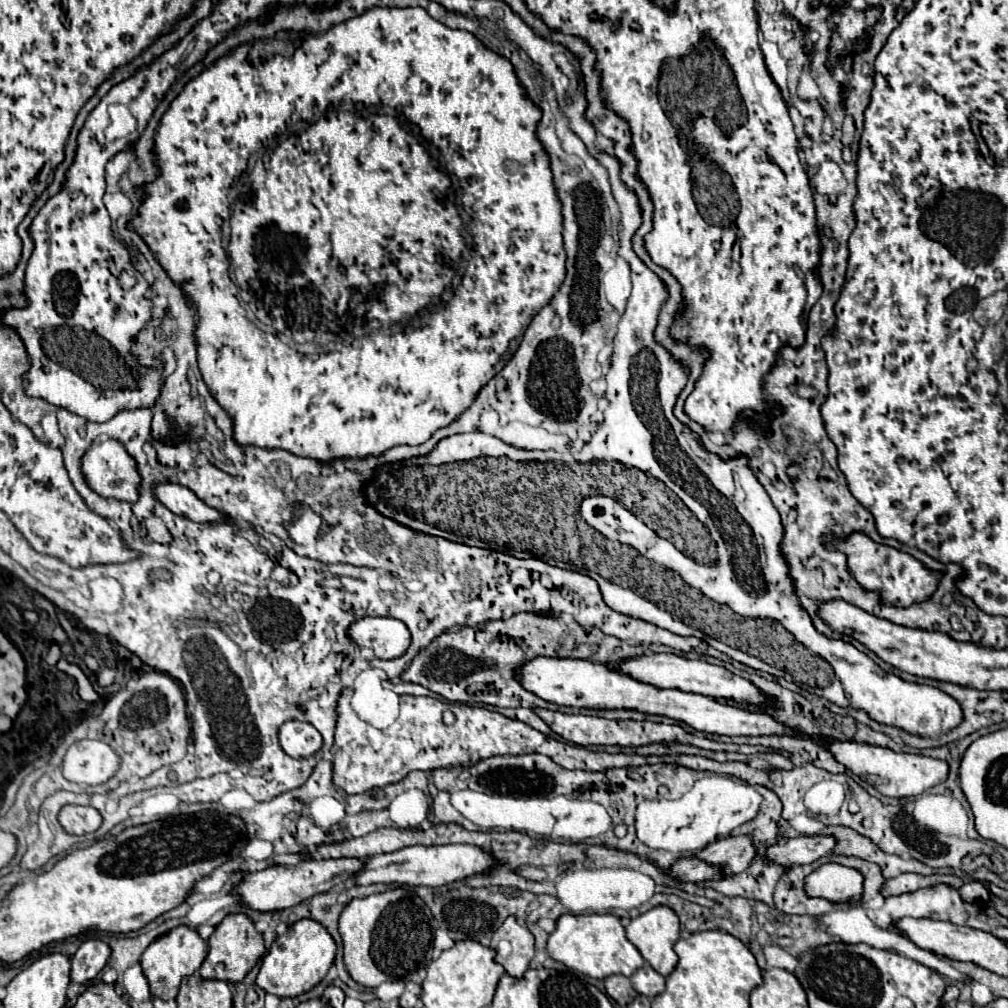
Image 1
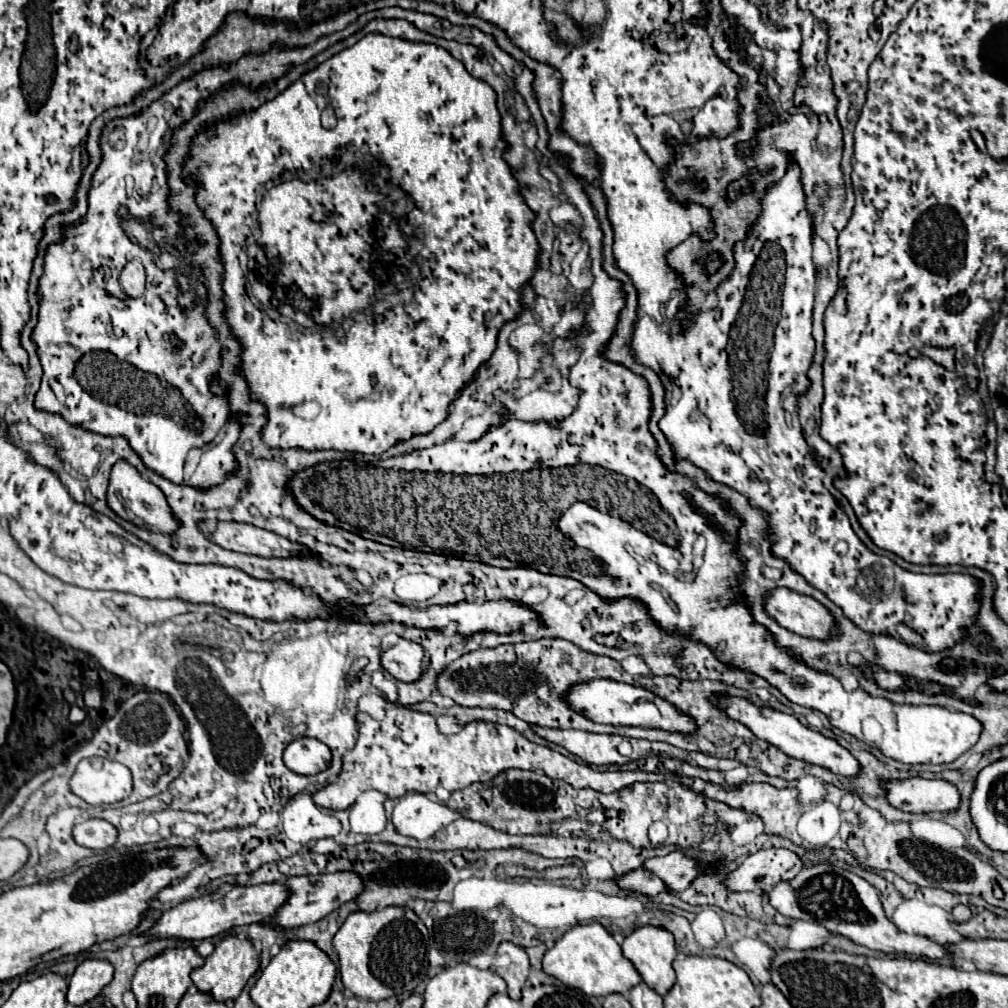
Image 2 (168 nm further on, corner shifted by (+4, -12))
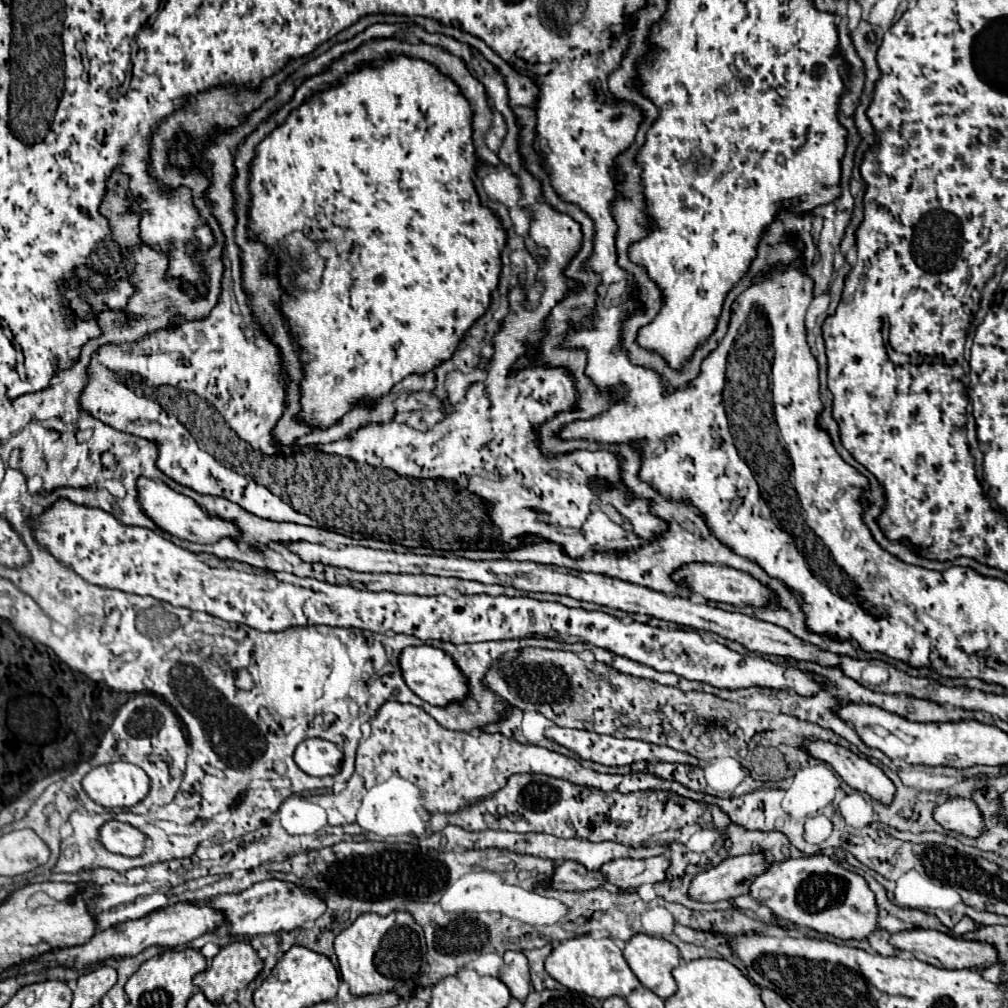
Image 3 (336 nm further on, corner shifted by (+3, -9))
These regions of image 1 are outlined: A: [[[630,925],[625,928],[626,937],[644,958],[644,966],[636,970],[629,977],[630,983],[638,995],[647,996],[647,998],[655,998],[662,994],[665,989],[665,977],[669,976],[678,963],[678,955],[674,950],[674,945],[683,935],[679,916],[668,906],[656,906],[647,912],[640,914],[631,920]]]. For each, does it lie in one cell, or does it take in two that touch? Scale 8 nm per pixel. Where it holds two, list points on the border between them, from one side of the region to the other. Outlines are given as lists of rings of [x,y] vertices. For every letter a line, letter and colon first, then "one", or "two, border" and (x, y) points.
A: two, border (645, 963), (647, 962), (665, 976)

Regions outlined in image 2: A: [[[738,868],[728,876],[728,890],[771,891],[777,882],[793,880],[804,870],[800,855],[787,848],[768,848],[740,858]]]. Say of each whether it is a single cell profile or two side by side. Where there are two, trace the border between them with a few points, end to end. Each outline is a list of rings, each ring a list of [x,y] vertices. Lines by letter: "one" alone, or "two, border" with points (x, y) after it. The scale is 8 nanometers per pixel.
A: one

